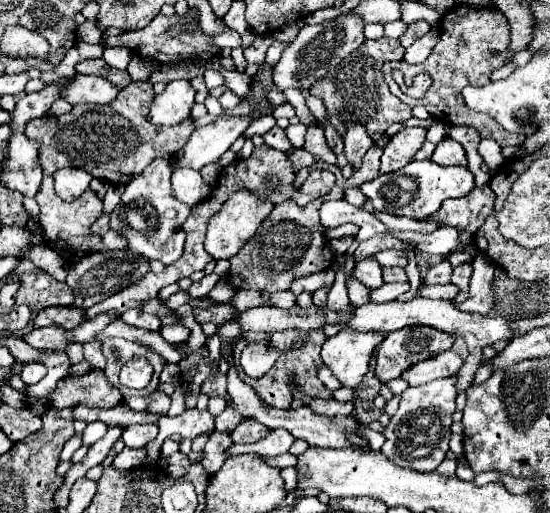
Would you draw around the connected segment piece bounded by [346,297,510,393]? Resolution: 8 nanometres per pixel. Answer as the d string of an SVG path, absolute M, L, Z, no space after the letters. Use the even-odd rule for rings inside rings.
M414 297L414 299L406 301L406 303L390 301L390 303L368 303L364 307L356 307L354 315L352 315L352 319L348 321L346 327L360 329L360 331L390 333L390 331L398 331L398 329L410 327L410 325L428 325L428 327L436 327L436 329L440 329L444 333L464 337L470 355L466 357L464 365L458 371L458 381L456 381L458 393L466 391L468 385L472 385L474 371L482 363L482 347L494 345L500 339L508 339L510 341L510 321L484 317L484 315L478 315L478 313L464 313L450 301L432 301L432 299L424 299L424 297Z

